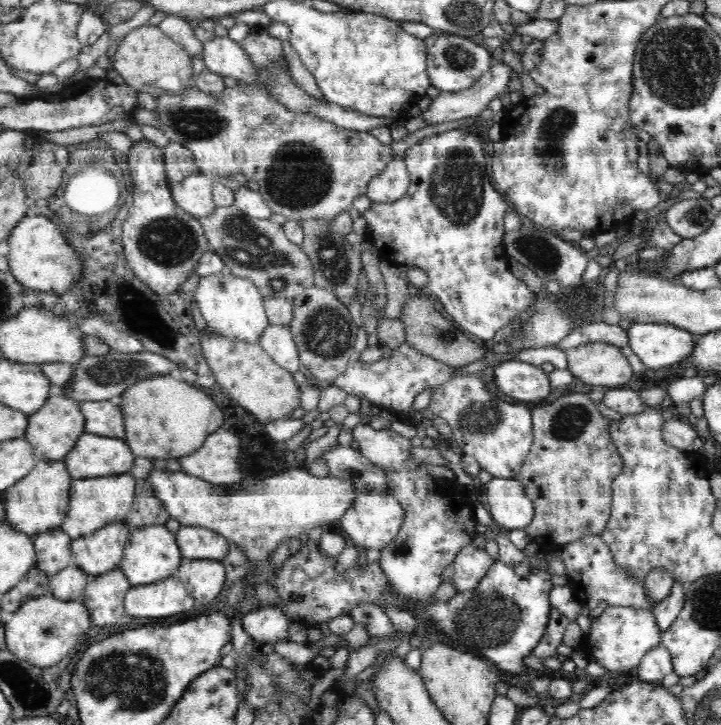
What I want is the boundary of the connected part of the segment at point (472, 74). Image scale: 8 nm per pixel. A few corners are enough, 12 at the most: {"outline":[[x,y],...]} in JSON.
{"outline":[[437,33],[427,52],[432,86],[471,88],[489,72],[478,39]]}

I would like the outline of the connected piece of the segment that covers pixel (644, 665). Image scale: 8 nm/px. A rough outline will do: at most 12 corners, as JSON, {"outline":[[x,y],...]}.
{"outline":[[651,648],[631,677],[661,681],[673,672],[671,653]]}

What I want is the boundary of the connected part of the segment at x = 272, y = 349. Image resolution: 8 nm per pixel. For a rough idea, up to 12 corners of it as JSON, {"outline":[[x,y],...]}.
{"outline":[[268,325],[258,343],[293,373],[299,352],[288,326]]}

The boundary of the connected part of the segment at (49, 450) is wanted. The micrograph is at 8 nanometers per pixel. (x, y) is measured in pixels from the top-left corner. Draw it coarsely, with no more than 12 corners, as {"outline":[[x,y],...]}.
{"outline":[[62,392],[29,416],[41,460],[64,460],[86,432],[81,402]]}

